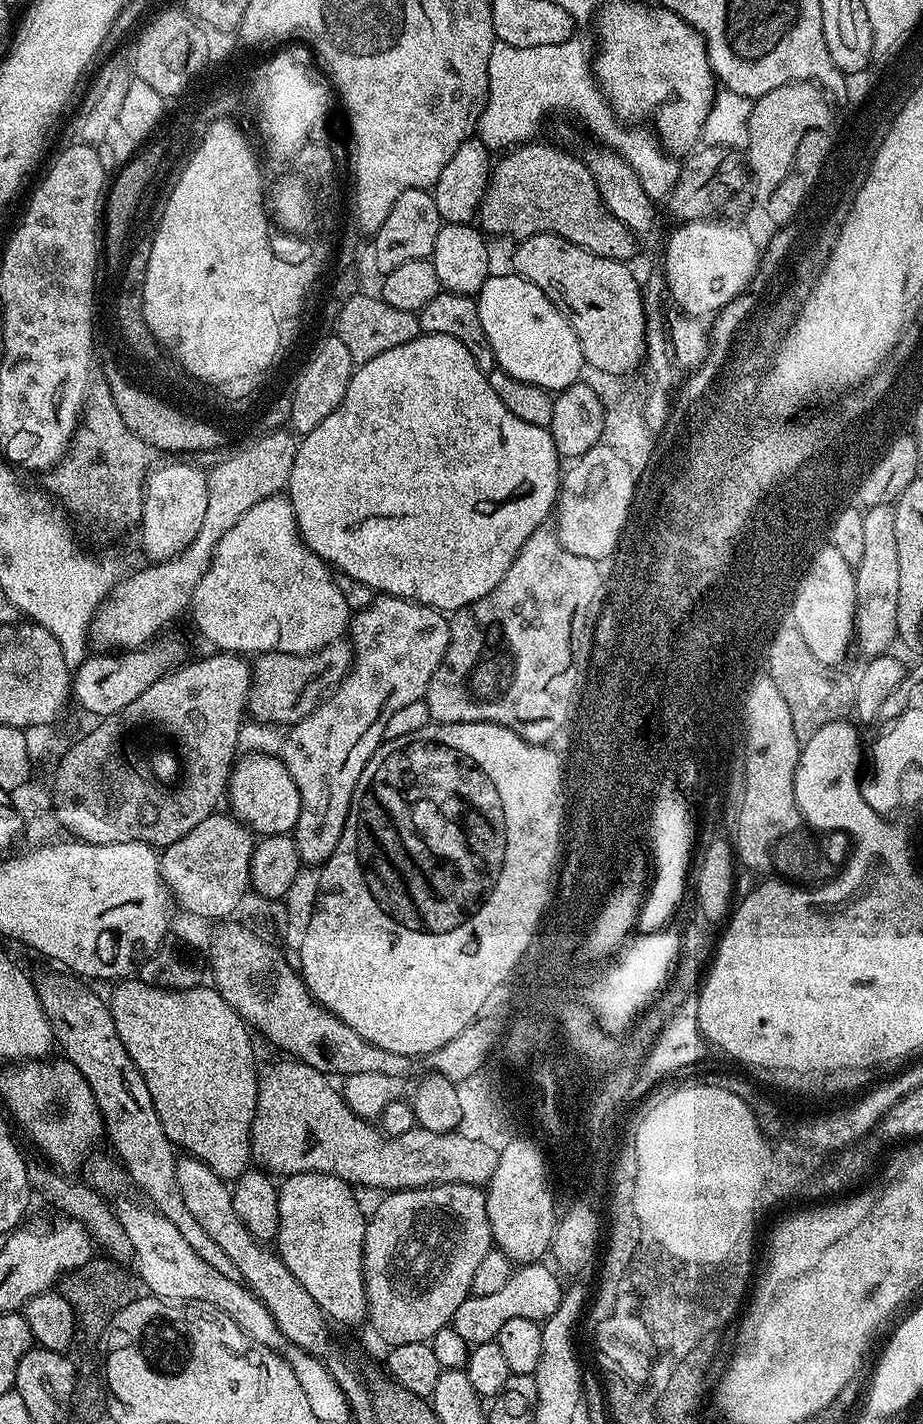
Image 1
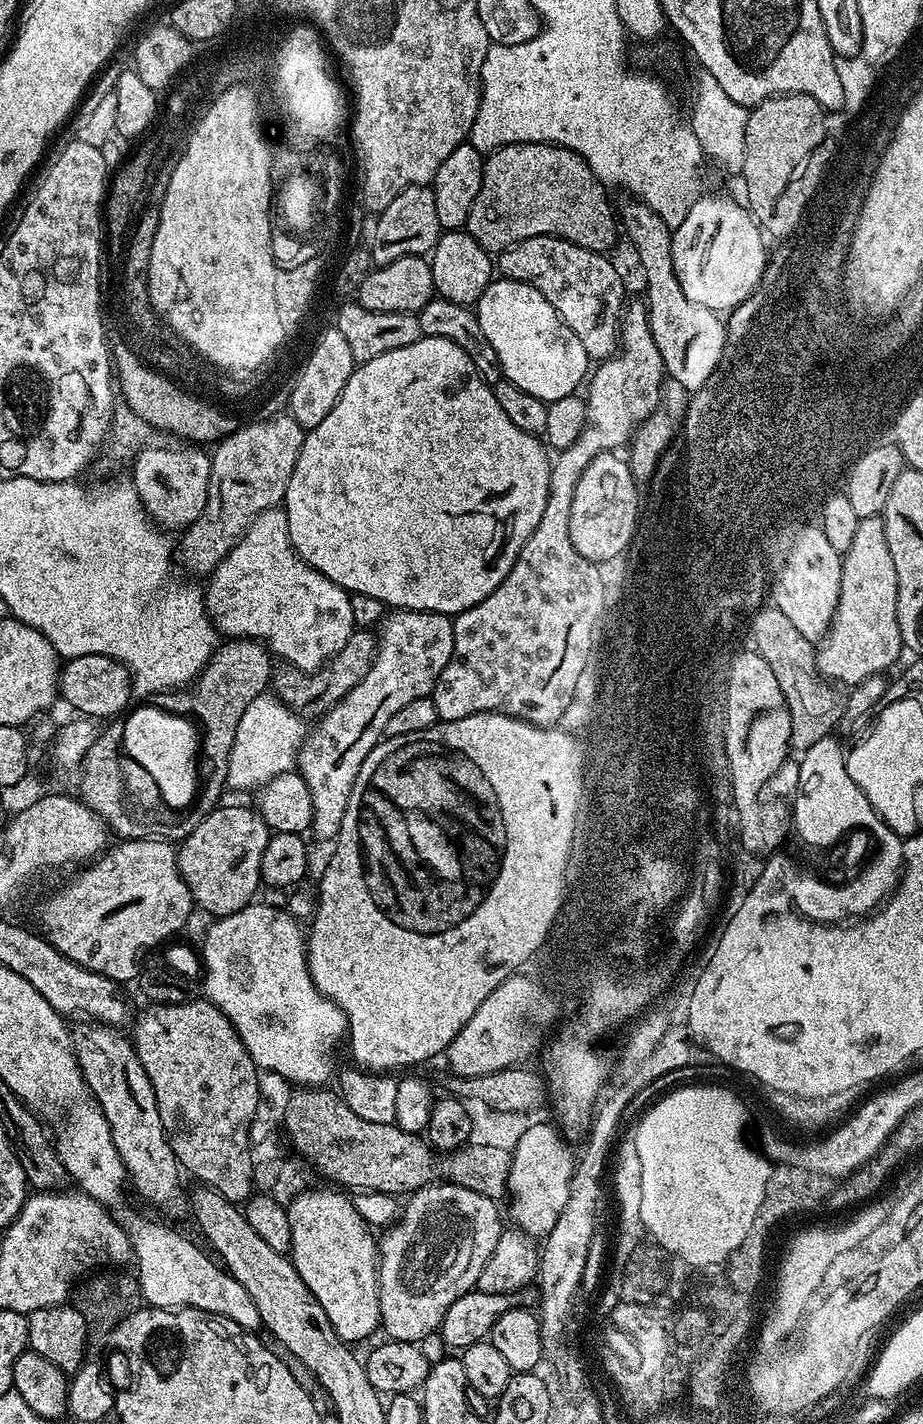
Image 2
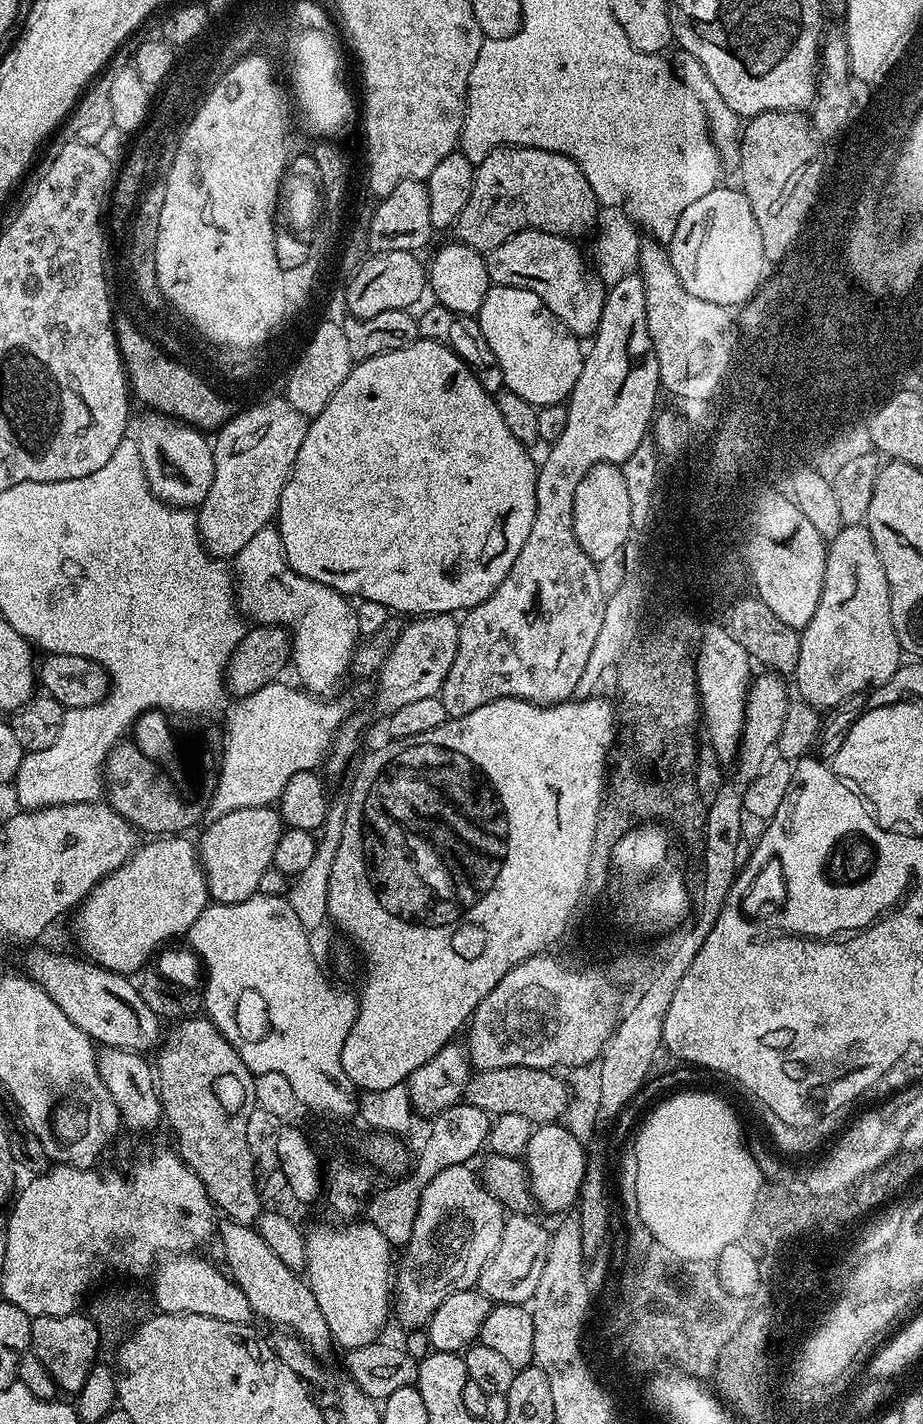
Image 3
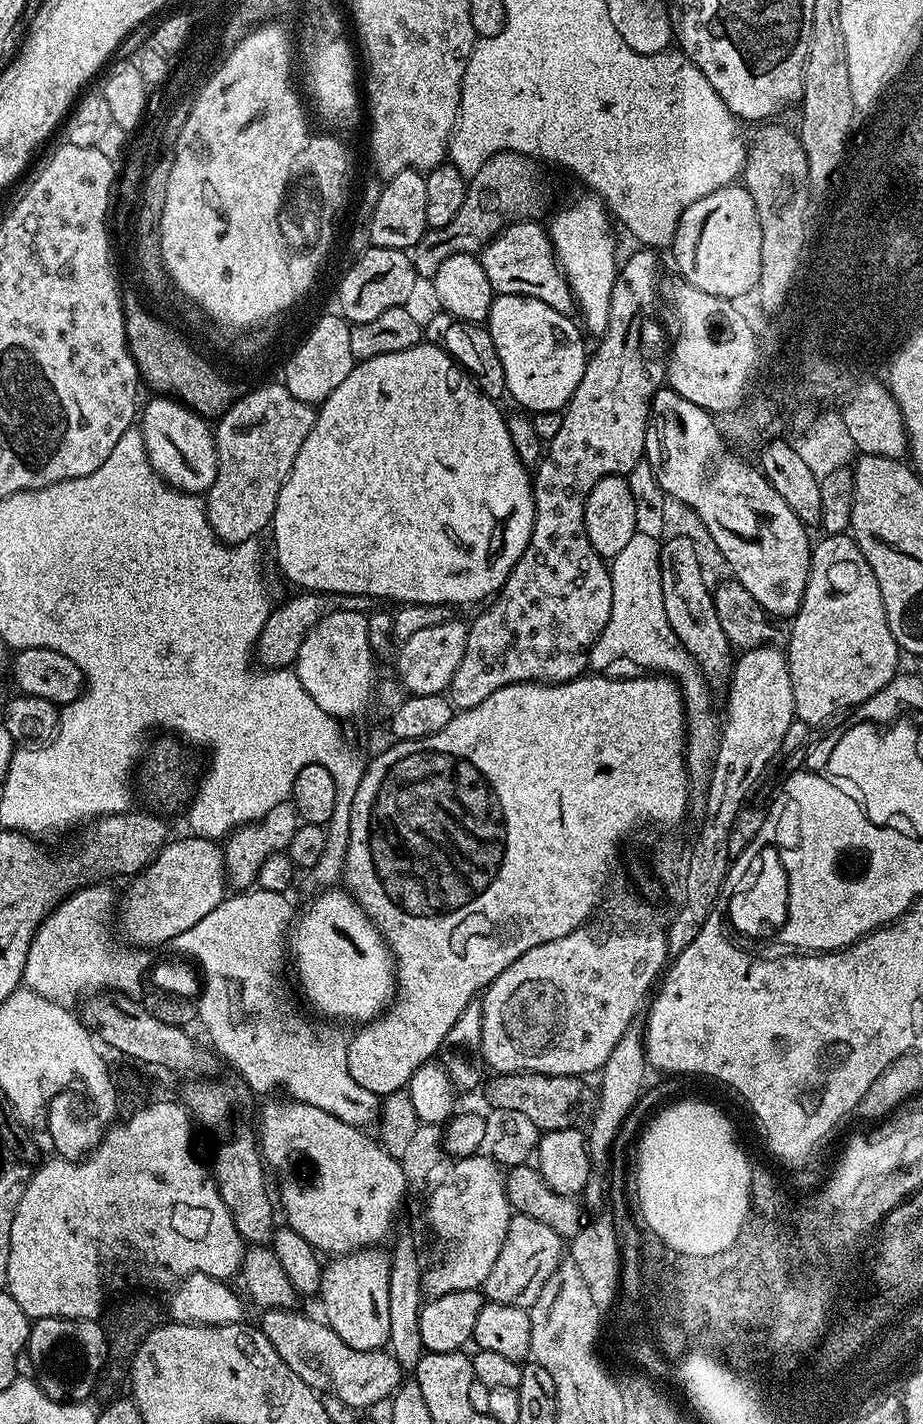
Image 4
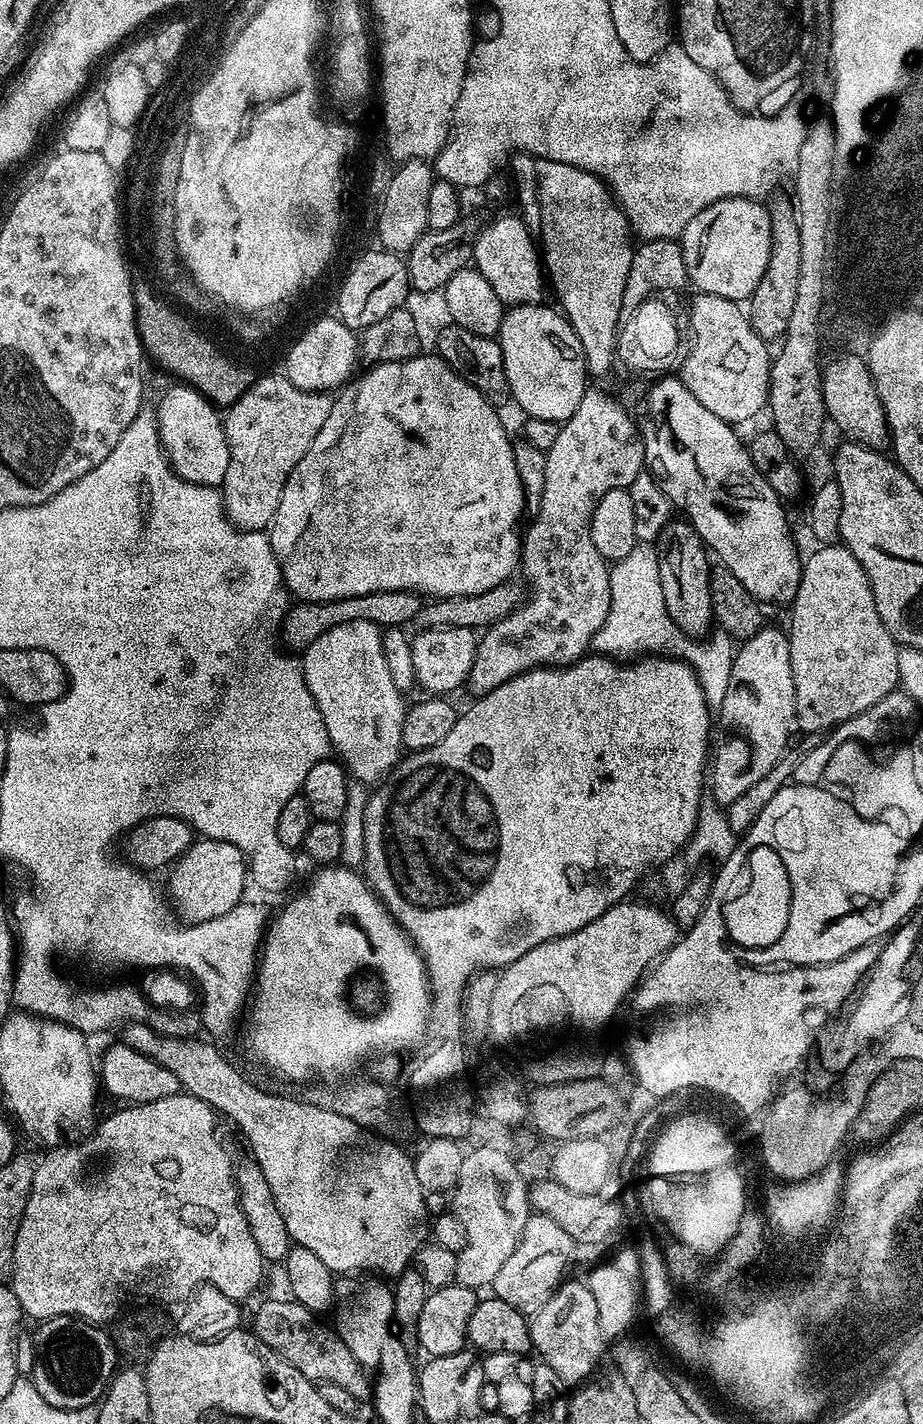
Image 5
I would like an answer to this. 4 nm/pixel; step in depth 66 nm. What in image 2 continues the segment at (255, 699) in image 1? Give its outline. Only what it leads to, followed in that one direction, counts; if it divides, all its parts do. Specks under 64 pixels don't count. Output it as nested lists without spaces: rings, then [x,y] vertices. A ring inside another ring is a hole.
[[[356,630],[342,646],[342,650],[337,656],[327,660],[321,668],[314,672],[304,672],[301,668],[284,666],[284,669],[277,671],[274,676],[274,695],[276,699],[281,700],[287,708],[294,712],[299,712],[305,717],[319,717],[321,714],[333,708],[366,674],[370,674],[372,663],[376,657],[376,645],[378,636],[372,630]]]

